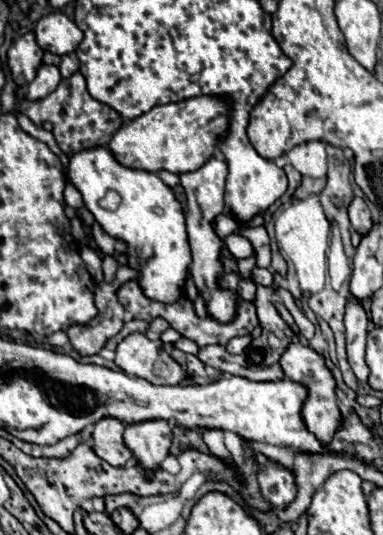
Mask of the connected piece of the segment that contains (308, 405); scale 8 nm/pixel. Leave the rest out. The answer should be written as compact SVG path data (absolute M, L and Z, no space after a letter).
M293 340L287 350L283 352L281 356L281 368L285 372L285 378L301 384L307 388L307 398L303 402L303 410L301 410L301 416L303 416L303 422L307 426L307 430L325 446L329 444L333 438L335 438L335 432L339 430L341 426L341 410L339 410L339 400L337 400L337 384L335 384L335 378L331 374L331 370L327 368L325 364L325 358L313 350L311 346L305 346L301 344L299 340Z

